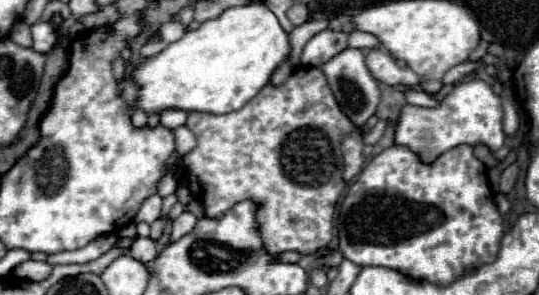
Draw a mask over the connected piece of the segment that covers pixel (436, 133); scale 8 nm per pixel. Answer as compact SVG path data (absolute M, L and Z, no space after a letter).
M480 78L458 82L454 92L448 94L438 108L404 106L396 126L396 144L410 146L414 152L420 152L426 162L458 144L484 144L490 150L498 150L504 144L504 138L500 96Z

